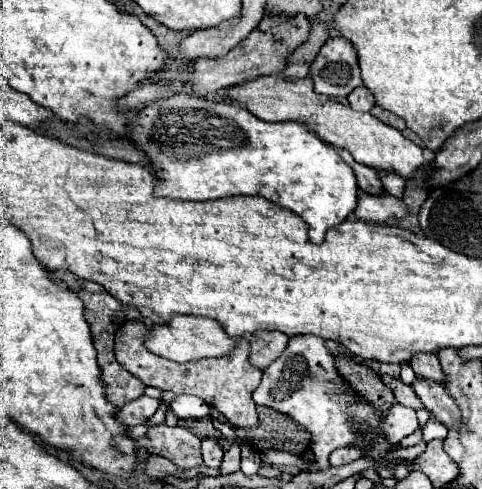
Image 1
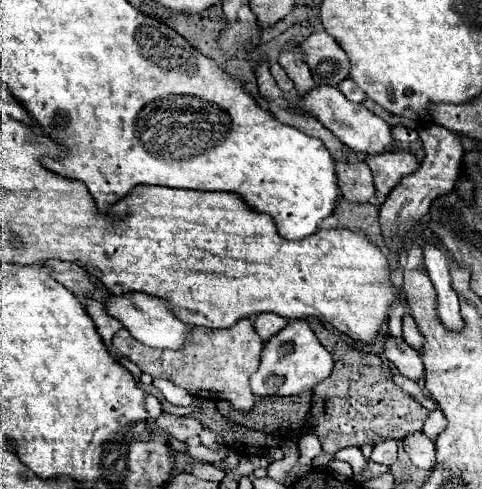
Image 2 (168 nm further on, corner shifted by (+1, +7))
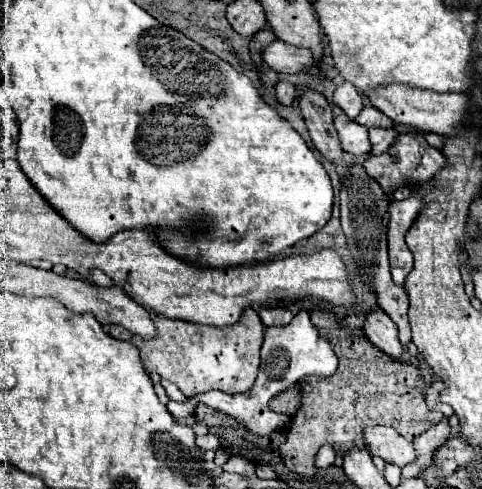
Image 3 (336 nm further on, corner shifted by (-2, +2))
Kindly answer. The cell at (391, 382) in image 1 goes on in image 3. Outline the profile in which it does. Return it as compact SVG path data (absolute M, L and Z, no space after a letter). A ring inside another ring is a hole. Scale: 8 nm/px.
M436 381L436 383L430 383L428 387L426 387L426 403L428 403L428 407L430 409L436 409L436 411L442 411L446 417L450 417L454 411L452 411L452 407L450 405L446 405L446 403L442 403L440 401L440 393L446 389L446 385L442 383L442 381Z

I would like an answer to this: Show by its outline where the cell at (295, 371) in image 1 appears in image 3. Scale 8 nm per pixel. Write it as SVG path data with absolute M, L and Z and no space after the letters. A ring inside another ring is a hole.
M300 309L294 319L284 327L268 327L264 333L262 343L262 363L258 369L258 379L246 393L240 395L226 395L220 391L208 391L198 395L196 399L212 409L224 411L230 417L236 417L240 421L248 423L260 423L260 411L266 411L268 401L284 391L286 387L296 385L296 381L304 375L332 375L336 371L338 359L330 345L330 341L318 333L318 329L312 325L310 315L306 309Z

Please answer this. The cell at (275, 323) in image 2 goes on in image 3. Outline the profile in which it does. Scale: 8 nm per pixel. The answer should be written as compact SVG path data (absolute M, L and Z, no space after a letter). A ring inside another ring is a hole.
M278 305L278 307L262 307L260 309L260 319L266 327L282 327L282 325L288 325L294 317L292 313L292 307L288 305Z

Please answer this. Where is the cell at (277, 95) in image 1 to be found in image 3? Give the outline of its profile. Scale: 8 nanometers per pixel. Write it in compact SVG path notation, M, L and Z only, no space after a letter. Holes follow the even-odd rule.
M338 113L334 117L334 123L336 123L336 131L338 131L338 137L340 137L342 151L348 151L356 157L370 151L368 129L364 129L364 125L358 125L350 117L344 117L344 113Z

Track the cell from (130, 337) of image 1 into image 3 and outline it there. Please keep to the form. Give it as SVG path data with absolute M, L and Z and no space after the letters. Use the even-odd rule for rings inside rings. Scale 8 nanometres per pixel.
M246 307L238 323L228 327L196 325L160 315L160 335L156 335L154 339L142 339L118 325L110 325L108 333L114 339L134 343L140 349L144 369L148 373L158 373L162 379L172 381L186 397L194 397L212 389L234 395L248 391L256 381L264 325L258 313L252 307Z

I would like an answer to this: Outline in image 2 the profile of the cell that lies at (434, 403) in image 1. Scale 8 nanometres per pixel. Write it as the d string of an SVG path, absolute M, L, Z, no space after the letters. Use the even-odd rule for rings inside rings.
M387 336L385 340L385 356L391 364L395 364L395 368L399 370L399 374L403 374L405 378L419 382L425 380L425 366L423 360L417 352L413 352L413 348L409 348L405 342L397 342L395 338Z

